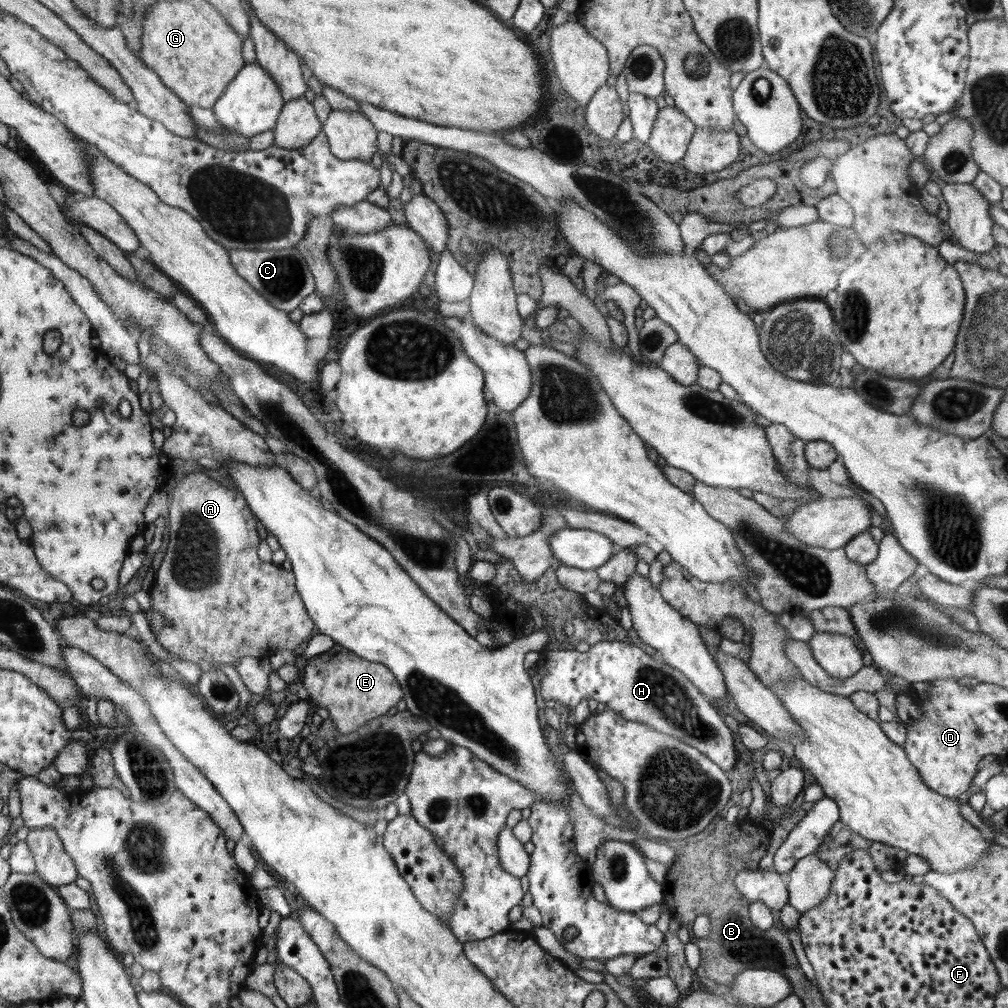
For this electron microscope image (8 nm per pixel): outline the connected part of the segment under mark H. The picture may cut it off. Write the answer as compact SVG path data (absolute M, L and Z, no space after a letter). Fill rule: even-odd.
M598 642L590 645L586 652L577 651L574 648L558 650L544 649L541 652L540 663L546 667L546 674L542 678L541 690L542 698L548 703L560 702L565 707L568 706L569 714L574 714L574 708L582 700L596 700L606 704L606 709L612 710L614 714L622 716L624 720L640 722L646 724L658 732L670 734L686 744L690 744L705 754L712 762L715 762L725 773L731 774L738 762L738 750L732 730L726 725L722 713L717 706L703 695L694 686L688 677L684 676L673 666L666 664L659 657L655 658L648 655L644 650L626 642Z

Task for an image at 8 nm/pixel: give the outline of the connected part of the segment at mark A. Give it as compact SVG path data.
M195 471L180 475L176 488L170 492L170 495L172 500L169 502L169 516L167 518L169 543L160 568L157 570L153 580L154 591L150 592L150 601L152 601L150 609L160 612L165 618L165 624L158 632L158 643L171 653L173 658L189 660L196 664L198 664L198 661L207 660L210 663L217 661L234 666L234 661L240 656L270 657L278 650L294 651L304 639L312 637L315 624L308 616L303 600L295 587L294 573L283 569L282 566L273 562L264 562L257 554L260 536L258 535L256 520L254 520L254 515L241 492L229 490L224 484L213 480L210 476L202 473L202 471Z

